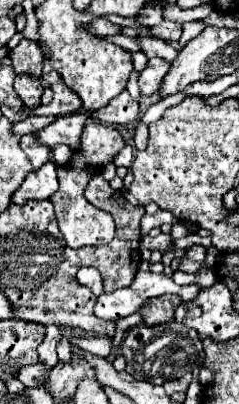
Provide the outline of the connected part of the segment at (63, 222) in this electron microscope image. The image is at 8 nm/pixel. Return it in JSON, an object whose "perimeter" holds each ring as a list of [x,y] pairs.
{"perimeter":[[[91,122],[85,124],[83,134],[81,134],[81,146],[73,152],[73,158],[61,166],[57,170],[57,178],[59,178],[59,190],[55,194],[49,196],[49,200],[55,206],[55,216],[57,216],[57,224],[59,230],[63,232],[63,238],[67,242],[69,248],[83,248],[83,246],[101,246],[113,240],[115,234],[115,222],[111,218],[111,214],[95,208],[93,204],[89,204],[83,196],[87,182],[105,166],[109,164],[119,150],[125,146],[121,134],[117,128],[113,126],[105,126],[101,122]]]}

